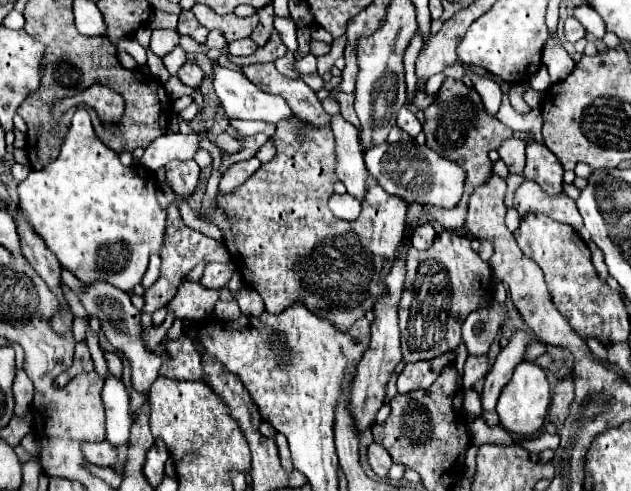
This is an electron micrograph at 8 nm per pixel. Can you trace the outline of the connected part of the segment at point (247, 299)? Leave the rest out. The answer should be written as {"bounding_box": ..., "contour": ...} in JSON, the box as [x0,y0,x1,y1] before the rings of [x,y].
{"bounding_box":[236,285,265,316],"contour":[[[244,285],[236,294],[236,301],[242,312],[260,316],[265,311],[264,303],[258,292]]]}

